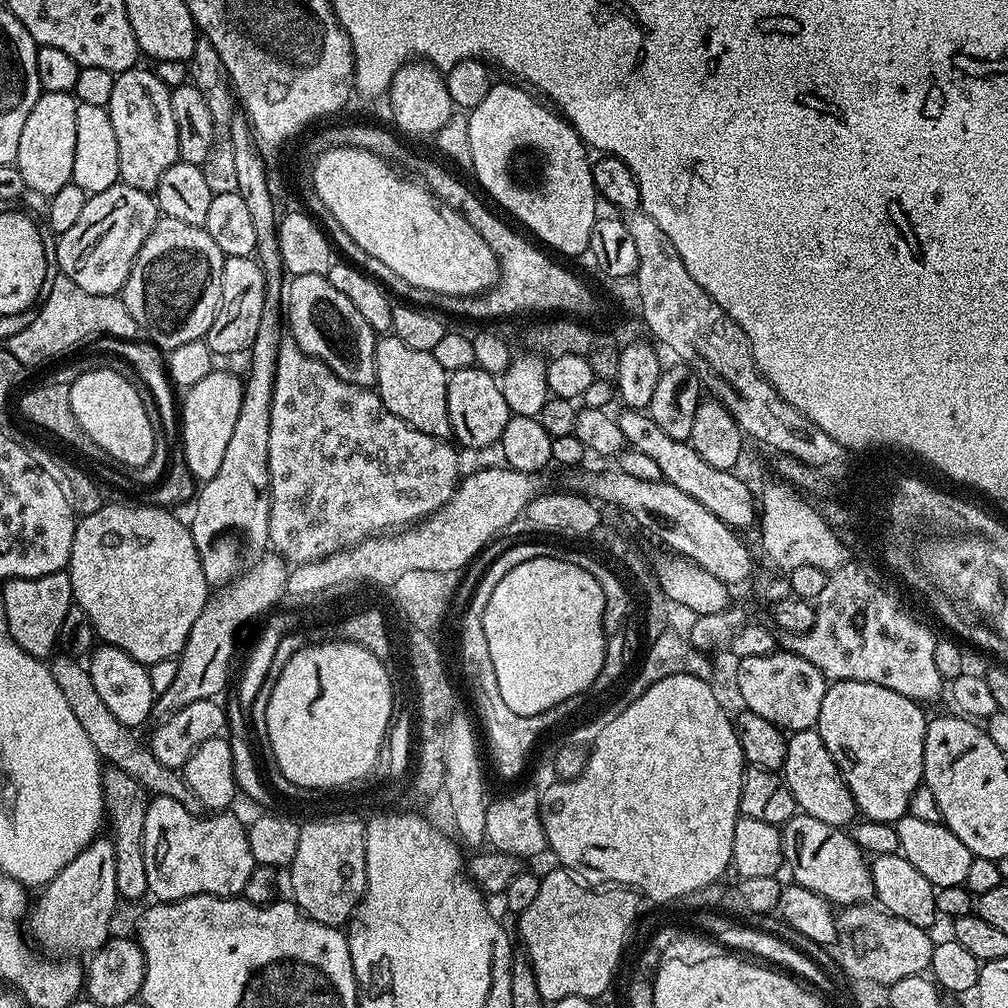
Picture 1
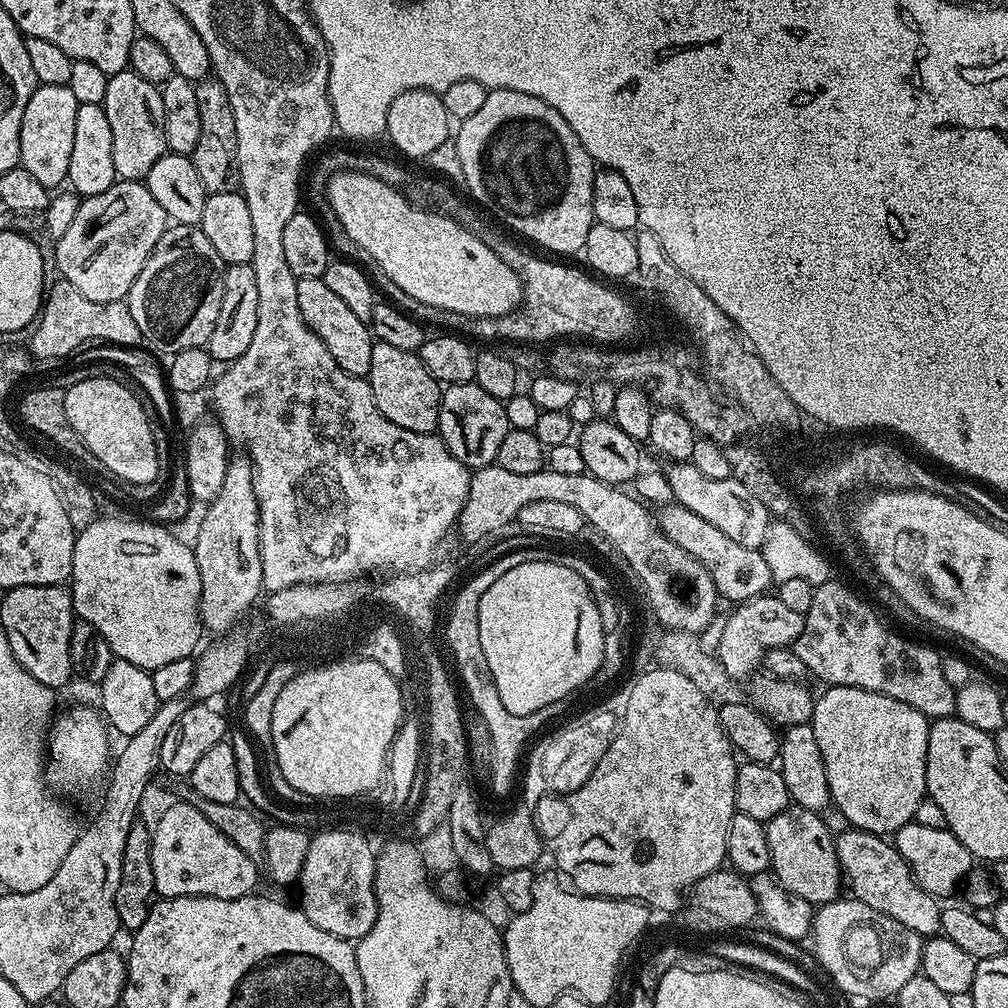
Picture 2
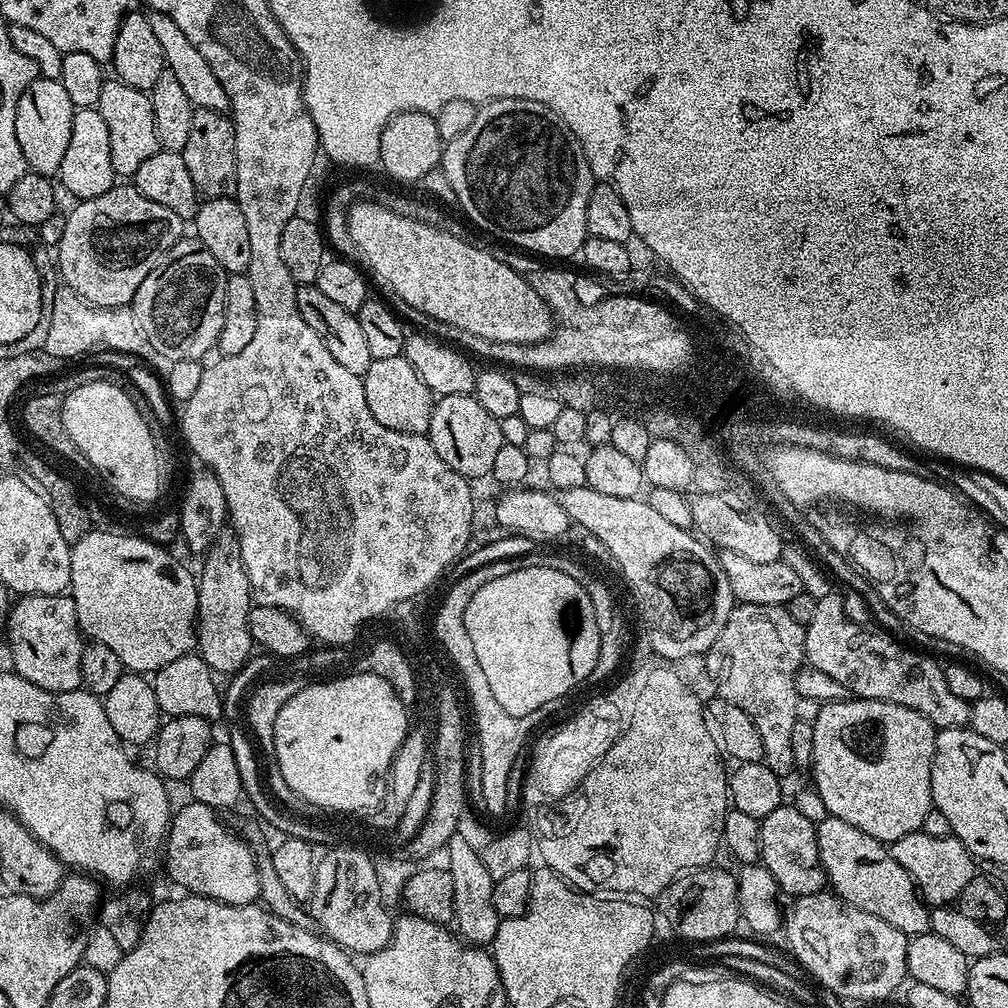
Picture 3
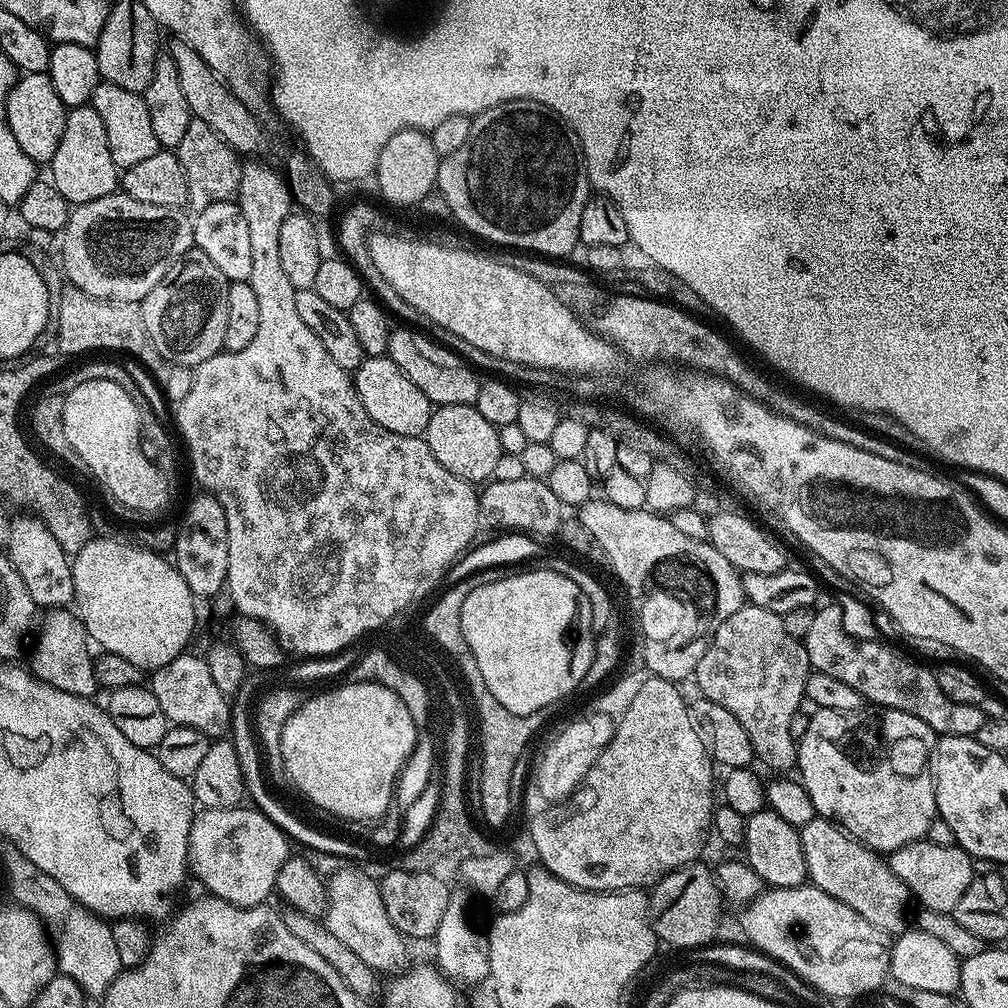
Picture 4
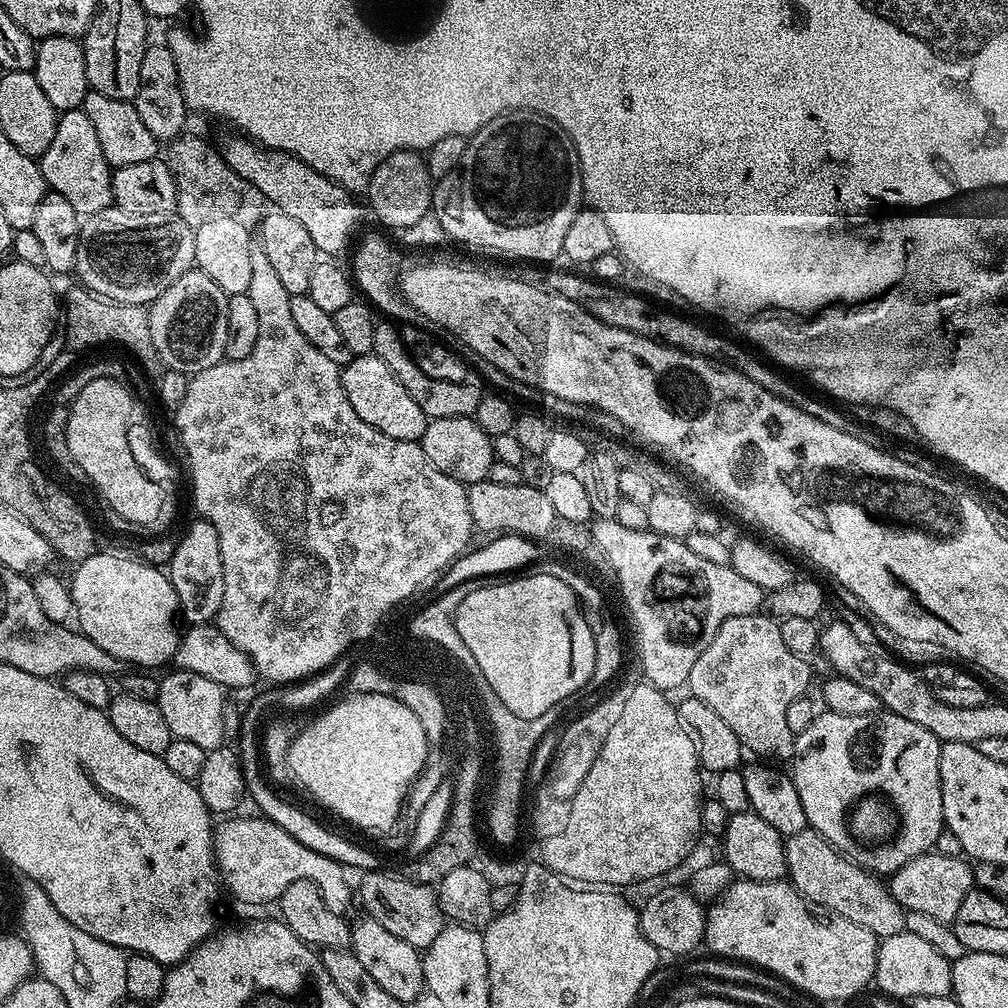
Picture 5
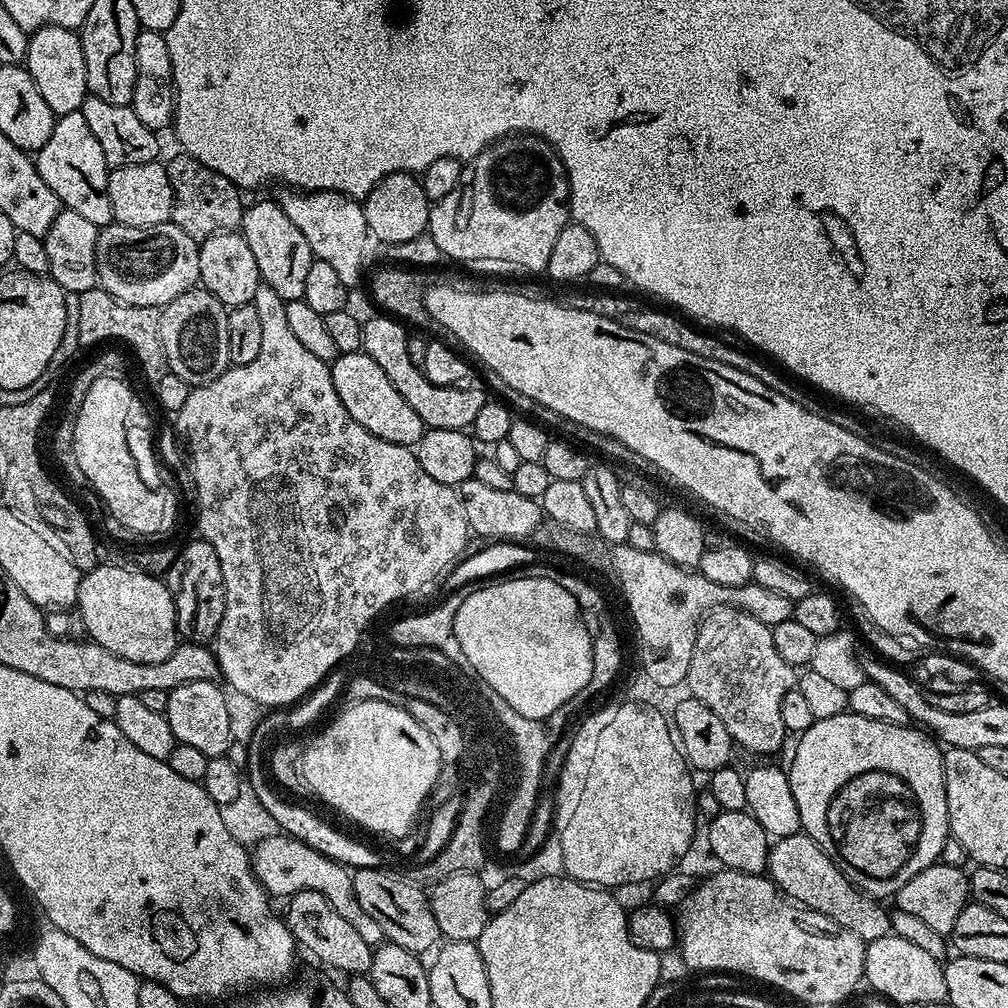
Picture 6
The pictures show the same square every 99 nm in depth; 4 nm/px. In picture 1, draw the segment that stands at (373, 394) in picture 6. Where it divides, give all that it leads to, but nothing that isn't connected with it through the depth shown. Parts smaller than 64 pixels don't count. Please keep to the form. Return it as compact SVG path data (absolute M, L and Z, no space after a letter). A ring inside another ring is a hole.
M384 334L376 342L376 365L378 378L375 391L380 394L380 401L402 422L410 427L422 430L422 434L437 436L440 440L448 440L452 436L450 426L450 410L446 402L448 374L442 366L426 350L413 350L402 342L402 338Z

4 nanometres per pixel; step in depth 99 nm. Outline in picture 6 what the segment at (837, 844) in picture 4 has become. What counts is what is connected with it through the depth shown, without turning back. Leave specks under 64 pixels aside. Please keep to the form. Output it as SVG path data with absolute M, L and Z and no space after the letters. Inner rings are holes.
M803 834L782 837L771 845L768 853L767 875L782 891L806 908L826 914L838 926L850 930L865 942L877 940L892 931L889 909L877 902L867 892L860 891L842 874L842 870L820 849L818 842Z

